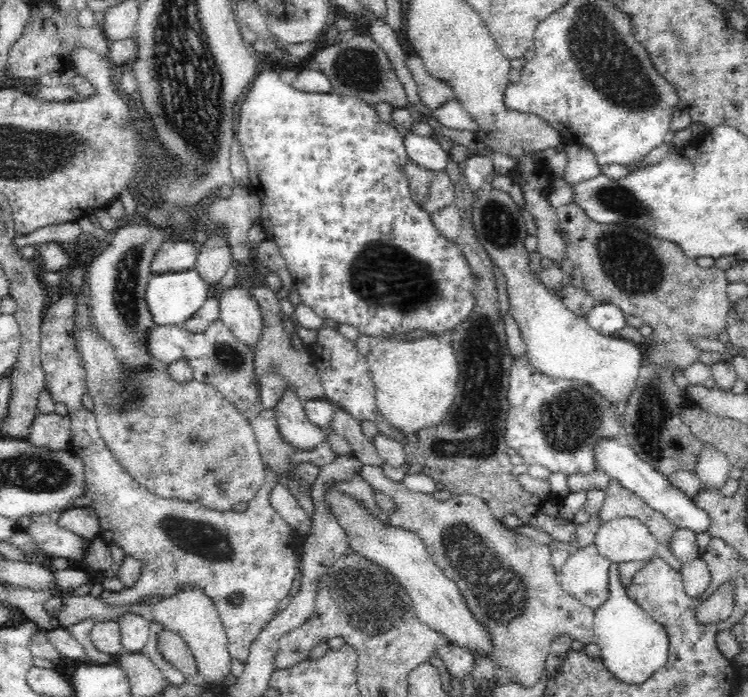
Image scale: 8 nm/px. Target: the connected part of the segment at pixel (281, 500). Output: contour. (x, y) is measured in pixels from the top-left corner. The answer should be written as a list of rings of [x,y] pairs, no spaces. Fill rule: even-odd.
[[[278,482],[272,490],[270,490],[270,498],[268,498],[270,508],[298,534],[308,536],[310,528],[312,528],[312,516],[304,512],[304,508],[298,504],[298,500],[290,494],[288,486]]]

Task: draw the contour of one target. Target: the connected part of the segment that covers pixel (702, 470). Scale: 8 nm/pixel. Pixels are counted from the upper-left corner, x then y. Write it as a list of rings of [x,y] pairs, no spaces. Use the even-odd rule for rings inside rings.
[[[704,446],[702,454],[698,456],[696,476],[700,478],[702,486],[708,490],[720,492],[732,478],[732,464],[720,450],[712,446]]]

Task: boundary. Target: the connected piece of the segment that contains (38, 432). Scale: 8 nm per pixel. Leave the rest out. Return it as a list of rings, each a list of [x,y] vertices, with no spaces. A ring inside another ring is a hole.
[[[54,412],[42,414],[34,418],[34,424],[30,426],[30,432],[26,440],[40,448],[50,448],[52,452],[66,452],[70,450],[70,436],[72,436],[72,418]]]

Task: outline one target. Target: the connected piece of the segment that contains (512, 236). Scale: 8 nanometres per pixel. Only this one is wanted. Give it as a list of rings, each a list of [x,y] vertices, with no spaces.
[[[484,184],[482,192],[472,198],[474,236],[478,238],[478,244],[482,244],[492,266],[496,266],[508,282],[508,314],[520,328],[528,358],[538,372],[550,378],[588,384],[596,394],[620,410],[618,418],[624,422],[624,408],[636,388],[642,366],[642,352],[636,346],[638,340],[628,342],[598,334],[586,320],[566,308],[558,294],[552,294],[540,282],[538,274],[530,268],[530,252],[524,248],[524,242],[530,236],[524,212],[528,210],[520,208],[508,192],[492,188],[490,184]]]

